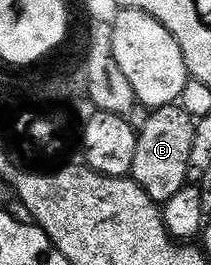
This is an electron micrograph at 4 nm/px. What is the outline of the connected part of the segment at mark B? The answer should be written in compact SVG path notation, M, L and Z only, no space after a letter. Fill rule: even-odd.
M179 102L151 108L146 117L146 122L138 128L130 177L158 205L164 204L168 198L173 197L174 193L177 193L189 182L188 162L190 161L190 144L193 141L194 117L190 113L186 113L186 109L182 109Z

